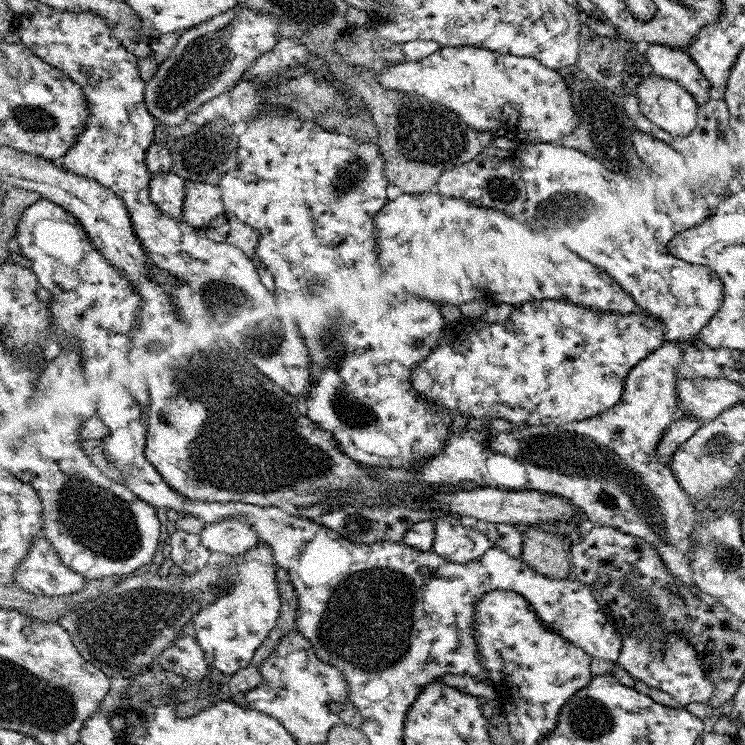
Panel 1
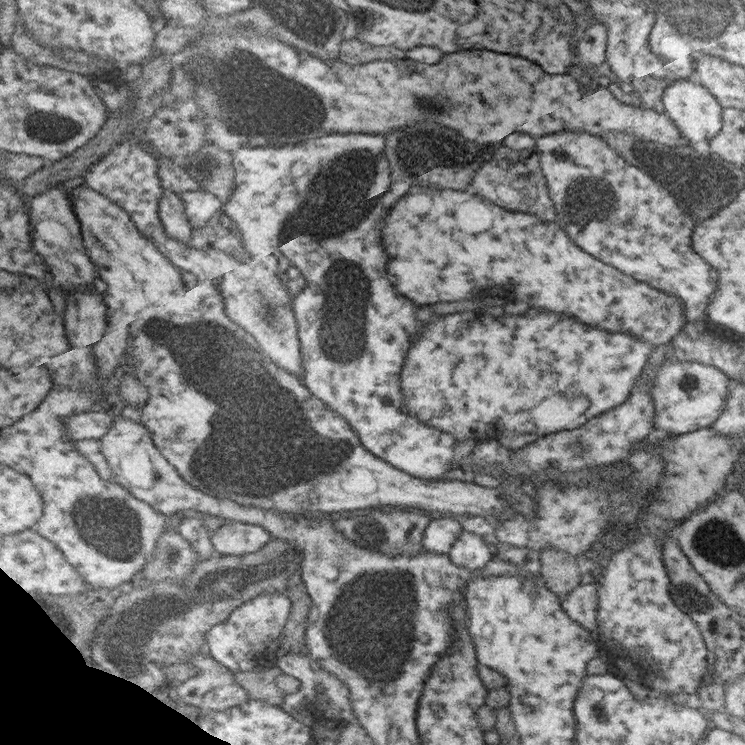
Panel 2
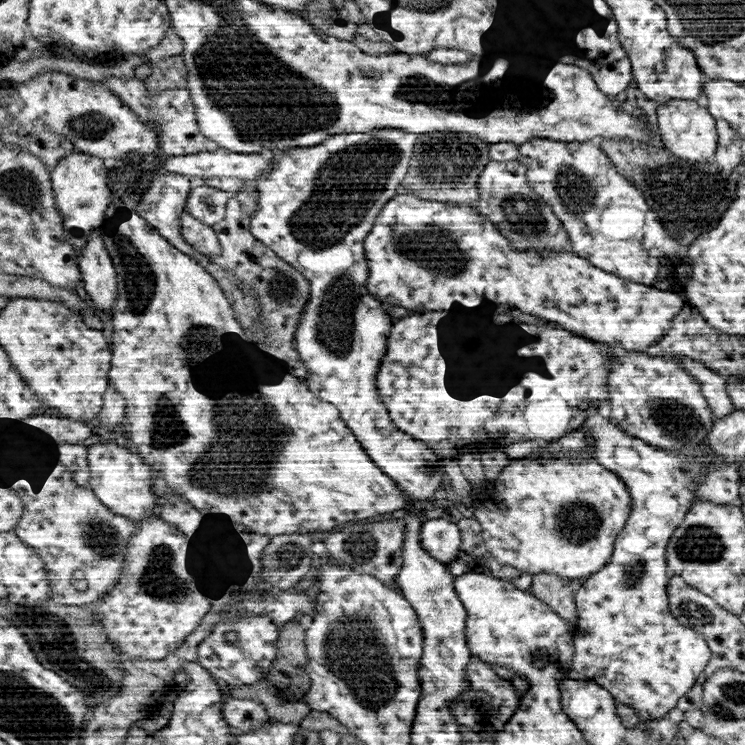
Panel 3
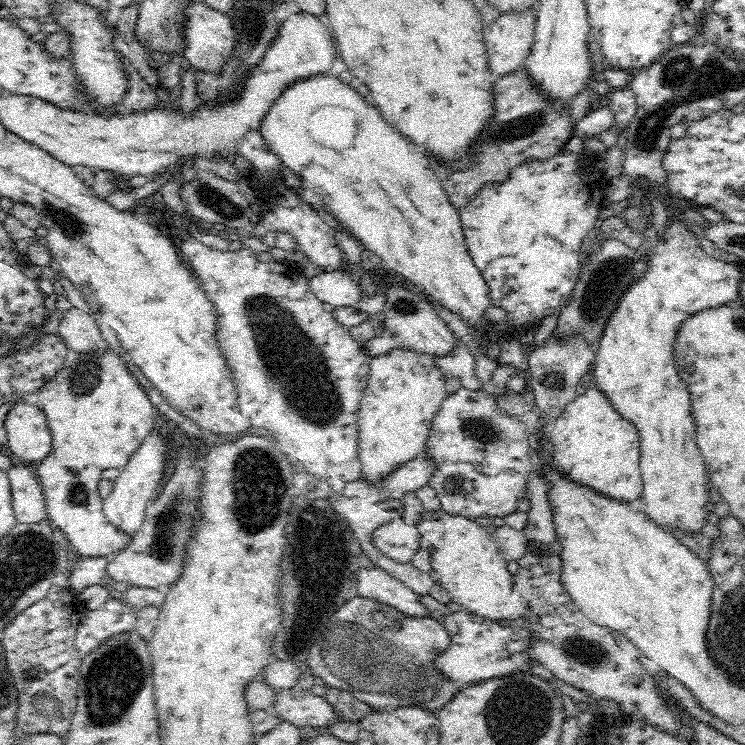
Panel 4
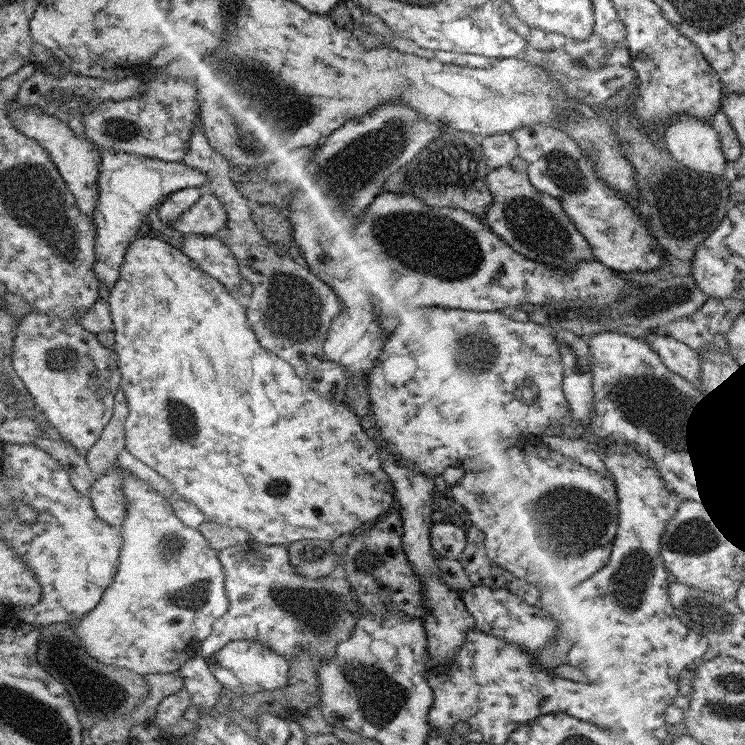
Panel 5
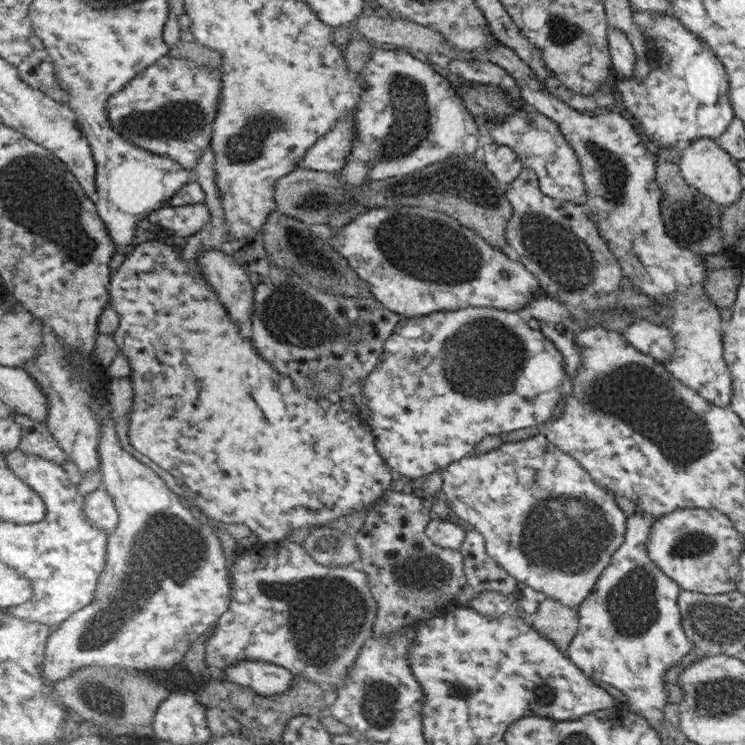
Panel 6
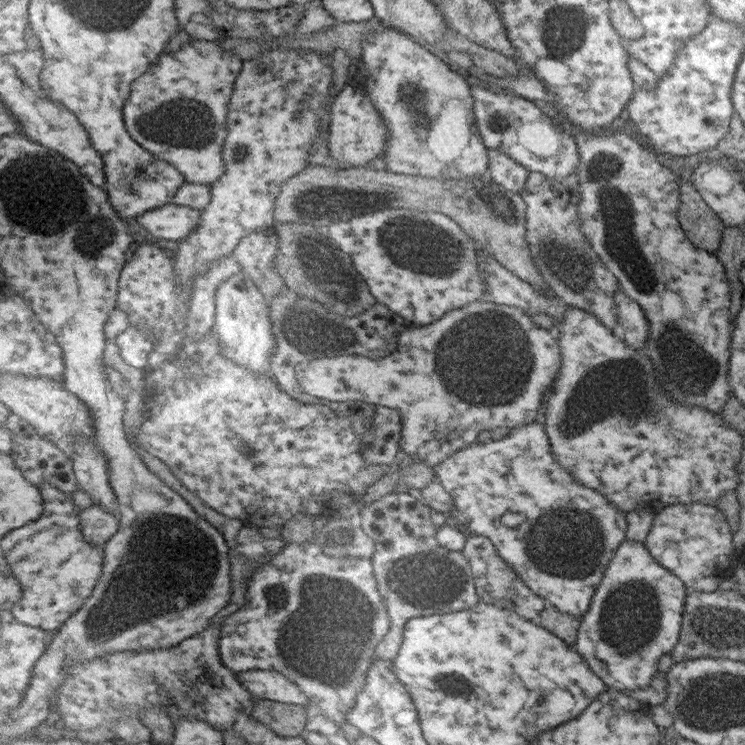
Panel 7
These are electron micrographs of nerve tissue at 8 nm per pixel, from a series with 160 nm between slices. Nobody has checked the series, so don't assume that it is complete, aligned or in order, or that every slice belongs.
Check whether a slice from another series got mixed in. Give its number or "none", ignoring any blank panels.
4

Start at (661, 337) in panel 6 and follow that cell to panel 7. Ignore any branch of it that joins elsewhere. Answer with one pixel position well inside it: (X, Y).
(632, 317)

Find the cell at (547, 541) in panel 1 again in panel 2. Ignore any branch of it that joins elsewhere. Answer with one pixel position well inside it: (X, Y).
(561, 575)

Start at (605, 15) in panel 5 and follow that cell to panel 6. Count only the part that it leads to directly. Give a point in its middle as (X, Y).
(624, 56)

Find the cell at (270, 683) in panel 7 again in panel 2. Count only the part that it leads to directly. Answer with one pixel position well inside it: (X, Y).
(250, 640)

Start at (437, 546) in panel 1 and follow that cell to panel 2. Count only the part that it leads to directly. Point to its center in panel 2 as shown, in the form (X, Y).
(471, 551)

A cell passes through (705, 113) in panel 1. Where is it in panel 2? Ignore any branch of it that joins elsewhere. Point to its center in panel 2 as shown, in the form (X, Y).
(735, 143)

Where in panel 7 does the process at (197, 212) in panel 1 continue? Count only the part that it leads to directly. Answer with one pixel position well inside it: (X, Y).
(174, 222)

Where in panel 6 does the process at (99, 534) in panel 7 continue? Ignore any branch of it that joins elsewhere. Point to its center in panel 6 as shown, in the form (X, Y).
(102, 507)

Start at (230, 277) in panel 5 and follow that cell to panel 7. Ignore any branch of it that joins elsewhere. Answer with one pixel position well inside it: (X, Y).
(245, 330)

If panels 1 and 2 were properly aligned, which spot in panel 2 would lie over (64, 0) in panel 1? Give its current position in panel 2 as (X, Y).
(59, 3)

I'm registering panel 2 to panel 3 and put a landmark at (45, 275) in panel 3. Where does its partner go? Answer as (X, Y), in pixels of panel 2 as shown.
(32, 281)

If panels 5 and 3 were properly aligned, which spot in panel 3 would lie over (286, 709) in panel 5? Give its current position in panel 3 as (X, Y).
(283, 704)

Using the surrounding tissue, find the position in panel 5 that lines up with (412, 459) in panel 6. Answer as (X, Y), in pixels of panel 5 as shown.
(415, 464)

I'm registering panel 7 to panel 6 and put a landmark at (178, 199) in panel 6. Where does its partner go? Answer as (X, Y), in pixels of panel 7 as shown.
(178, 199)

